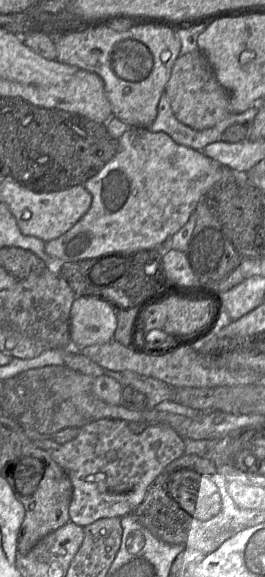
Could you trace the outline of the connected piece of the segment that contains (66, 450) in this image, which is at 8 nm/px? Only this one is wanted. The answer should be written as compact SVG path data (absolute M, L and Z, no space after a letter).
M100 419L80 427L74 439L50 451L50 455L67 473L73 486L73 497L69 506L70 521L85 527L102 518L130 514L143 501L156 477L184 452L184 439L168 426L147 426L141 433L135 434L123 420Z

